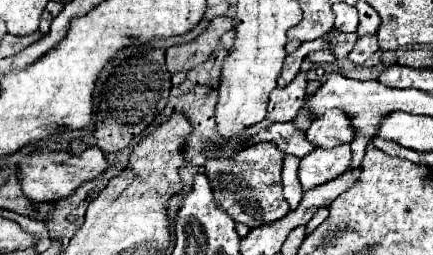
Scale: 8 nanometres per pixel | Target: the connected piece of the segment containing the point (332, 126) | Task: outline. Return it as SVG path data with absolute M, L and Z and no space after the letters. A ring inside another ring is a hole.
M327 110L323 116L317 116L307 130L307 140L319 148L335 148L343 142L349 144L353 136L351 118L343 110Z

